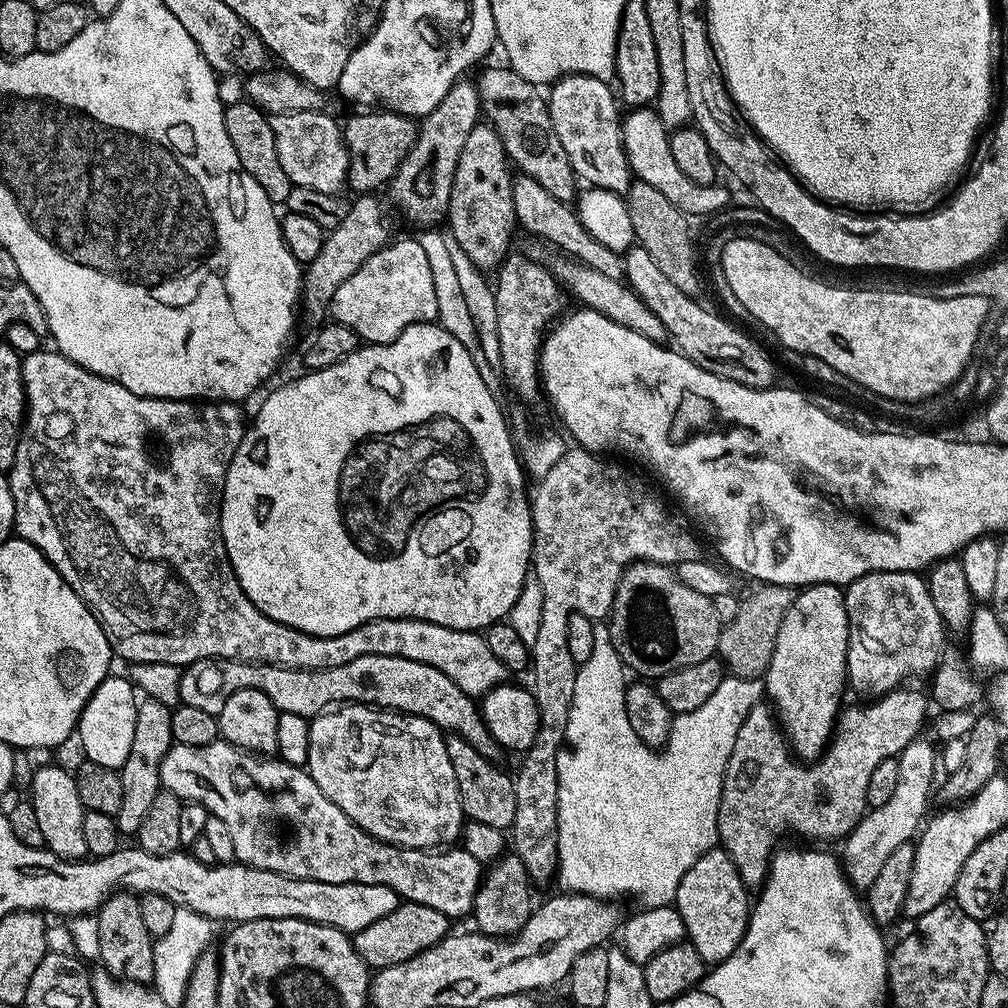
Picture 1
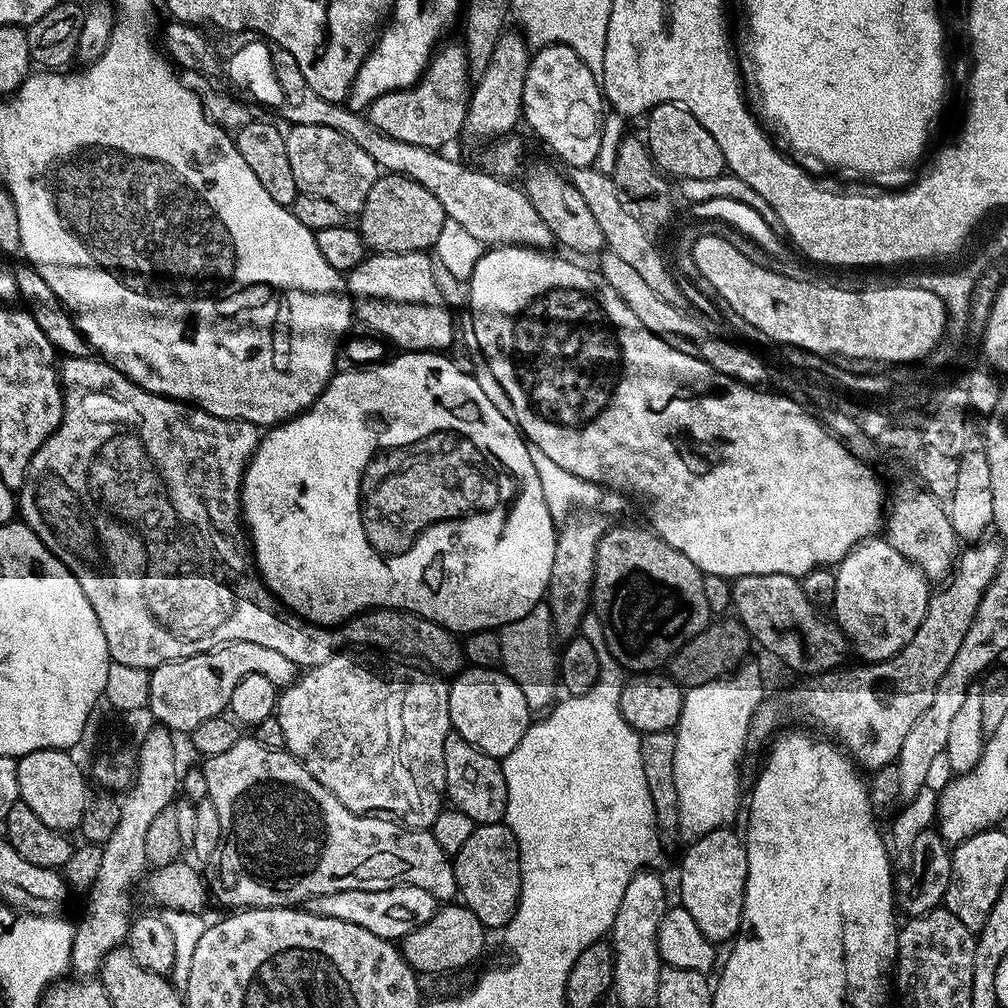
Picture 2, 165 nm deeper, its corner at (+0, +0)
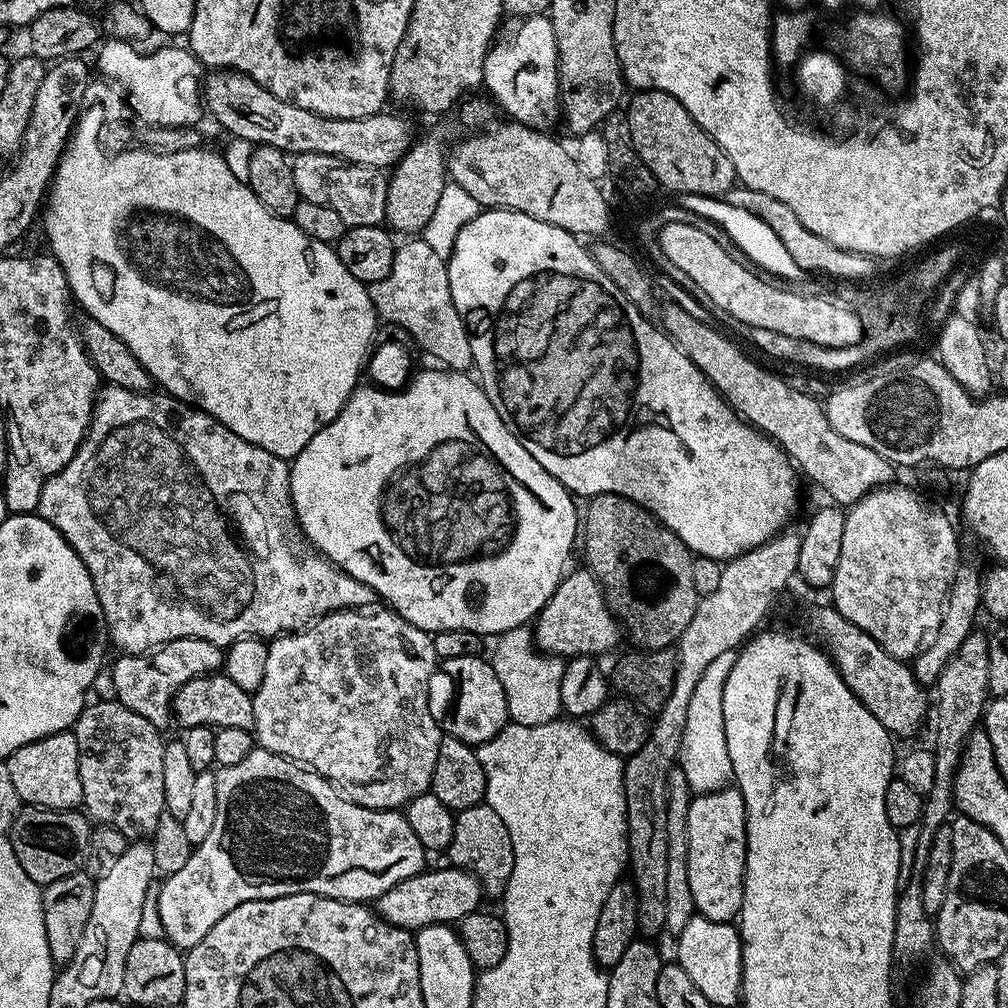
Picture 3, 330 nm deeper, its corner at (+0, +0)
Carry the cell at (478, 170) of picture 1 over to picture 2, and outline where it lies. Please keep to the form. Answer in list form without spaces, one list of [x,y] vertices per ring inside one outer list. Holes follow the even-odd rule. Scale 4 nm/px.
[[[505,30],[494,46],[494,54],[490,54],[490,62],[486,70],[477,77],[468,97],[468,113],[464,119],[463,135],[472,140],[495,141],[517,131],[516,123],[522,120],[524,103],[522,90],[526,86],[526,70],[530,59],[528,44],[519,31]]]

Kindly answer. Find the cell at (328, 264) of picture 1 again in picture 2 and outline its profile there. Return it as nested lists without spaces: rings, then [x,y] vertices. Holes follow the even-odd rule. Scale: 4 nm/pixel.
[[[382,174],[374,186],[370,186],[370,194],[366,194],[364,208],[358,214],[358,231],[365,249],[376,254],[423,252],[435,249],[445,219],[442,202],[438,202],[426,186],[399,174]]]

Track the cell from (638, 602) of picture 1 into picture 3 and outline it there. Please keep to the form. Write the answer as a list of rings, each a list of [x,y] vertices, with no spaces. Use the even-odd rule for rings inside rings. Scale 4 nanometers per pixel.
[[[598,494],[587,501],[588,513],[582,516],[582,544],[586,568],[596,577],[604,592],[609,610],[619,621],[619,627],[640,650],[672,648],[682,630],[690,626],[700,596],[694,590],[692,561],[694,554],[678,534],[671,532],[657,516],[651,516],[641,504],[618,494]]]

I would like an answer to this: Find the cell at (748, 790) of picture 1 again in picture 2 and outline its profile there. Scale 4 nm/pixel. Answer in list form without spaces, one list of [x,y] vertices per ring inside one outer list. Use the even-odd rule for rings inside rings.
[[[985,538],[979,542],[969,543],[965,547],[968,549],[965,552],[963,549],[959,553],[950,579],[941,587],[945,588],[941,592],[933,591],[929,595],[928,609],[914,638],[910,638],[910,642],[897,656],[891,656],[889,660],[879,662],[864,662],[861,663],[861,668],[844,666],[834,672],[809,676],[803,681],[804,688],[792,688],[789,692],[774,697],[773,700],[772,697],[765,699],[752,715],[752,724],[748,728],[749,741],[764,739],[767,741],[781,727],[779,724],[789,716],[792,720],[801,720],[804,723],[801,725],[819,730],[825,737],[843,746],[851,753],[861,769],[875,770],[893,763],[896,755],[902,750],[902,742],[906,742],[910,730],[914,727],[914,722],[918,722],[918,718],[922,718],[923,712],[930,707],[930,701],[934,699],[934,690],[938,682],[942,682],[942,674],[950,670],[950,662],[954,662],[954,654],[958,654],[958,646],[962,646],[962,638],[966,638],[966,630],[970,630],[974,622],[974,614],[982,602],[984,592],[996,577],[998,566],[1006,555],[1005,549],[1000,549],[1001,541],[993,539]]]

